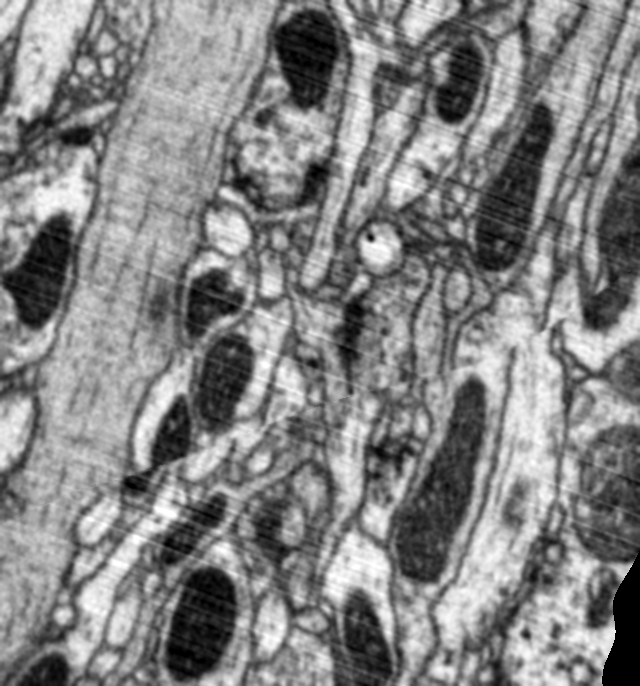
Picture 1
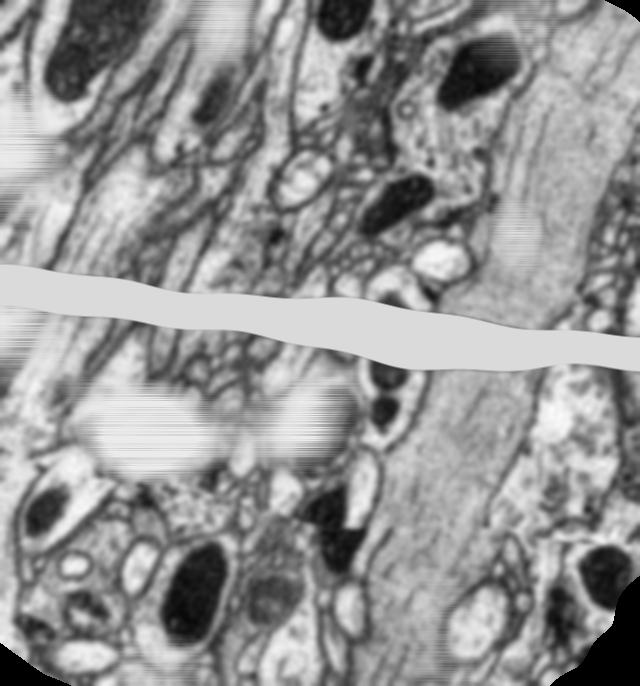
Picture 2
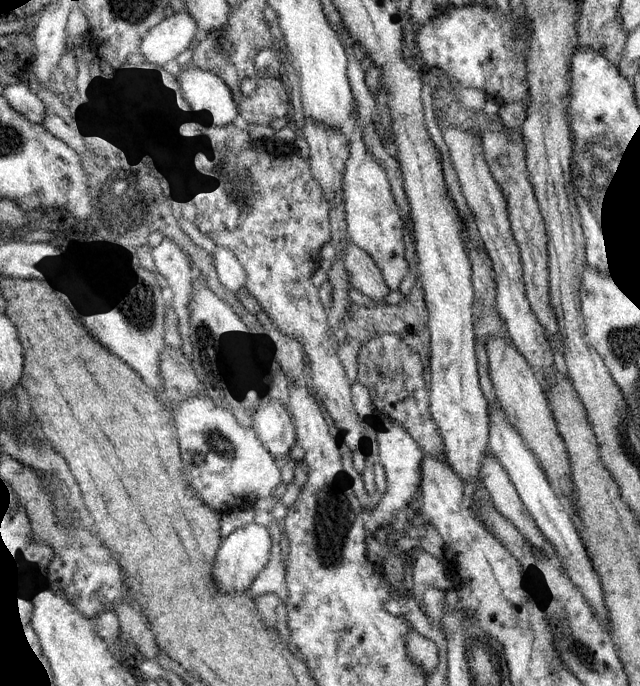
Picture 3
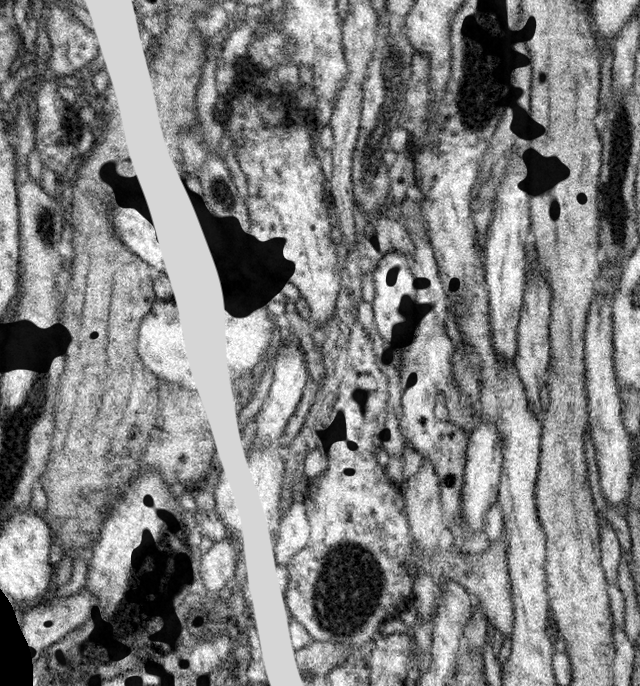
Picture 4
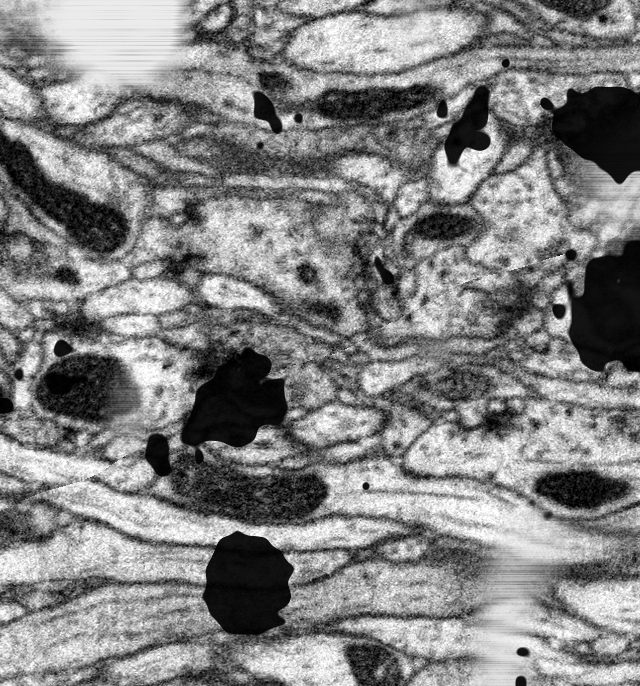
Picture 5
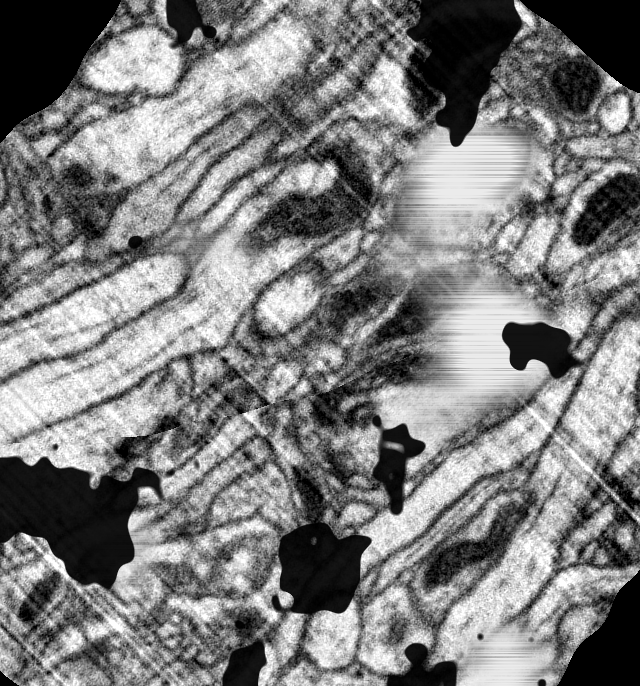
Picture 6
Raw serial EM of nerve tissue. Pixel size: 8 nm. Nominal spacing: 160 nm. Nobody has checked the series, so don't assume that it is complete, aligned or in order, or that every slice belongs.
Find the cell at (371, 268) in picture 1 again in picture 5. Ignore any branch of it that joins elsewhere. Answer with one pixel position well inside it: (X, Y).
(335, 421)

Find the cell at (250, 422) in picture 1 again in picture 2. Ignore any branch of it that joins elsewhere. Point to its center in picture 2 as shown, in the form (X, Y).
(287, 492)

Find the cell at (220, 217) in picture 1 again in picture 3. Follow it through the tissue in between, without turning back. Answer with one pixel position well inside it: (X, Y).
(242, 554)

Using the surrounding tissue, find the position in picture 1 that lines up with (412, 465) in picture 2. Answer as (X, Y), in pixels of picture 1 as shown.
(136, 357)

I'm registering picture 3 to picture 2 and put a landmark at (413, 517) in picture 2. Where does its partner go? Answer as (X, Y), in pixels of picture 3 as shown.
(102, 399)

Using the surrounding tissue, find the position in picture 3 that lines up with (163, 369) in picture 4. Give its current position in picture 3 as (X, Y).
(185, 447)

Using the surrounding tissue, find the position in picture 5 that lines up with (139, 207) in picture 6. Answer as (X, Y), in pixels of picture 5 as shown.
(340, 604)

